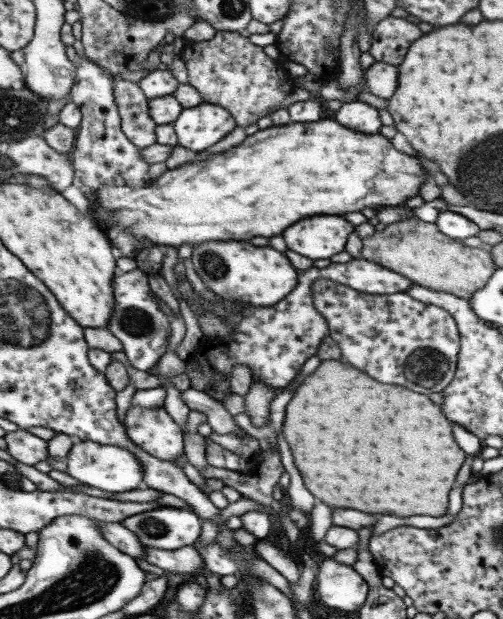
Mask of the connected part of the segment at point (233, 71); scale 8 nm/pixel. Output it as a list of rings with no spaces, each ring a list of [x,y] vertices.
[[[216,32],[211,40],[194,42],[190,49],[184,48],[181,57],[187,72],[187,83],[200,93],[203,102],[225,108],[236,126],[243,128],[268,115],[270,110],[281,108],[294,88],[284,68],[278,68],[274,59],[266,56],[263,48],[250,44],[237,32]]]

